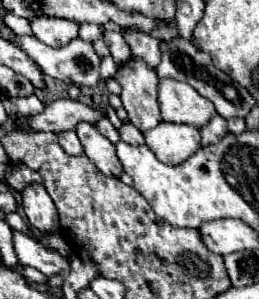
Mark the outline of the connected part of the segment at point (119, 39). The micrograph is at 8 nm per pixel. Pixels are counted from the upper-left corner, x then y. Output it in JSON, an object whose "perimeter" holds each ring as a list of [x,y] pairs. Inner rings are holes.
{"perimeter":[[[103,32],[103,42],[107,44],[107,48],[109,48],[109,54],[111,54],[111,58],[115,60],[115,64],[125,64],[129,58],[131,58],[131,52],[129,52],[129,48],[127,48],[127,42],[125,42],[125,38],[123,38],[123,34],[117,34],[117,32]]]}

